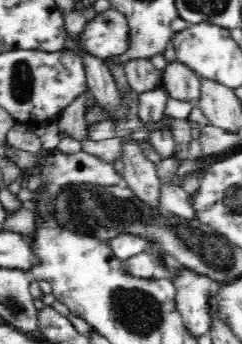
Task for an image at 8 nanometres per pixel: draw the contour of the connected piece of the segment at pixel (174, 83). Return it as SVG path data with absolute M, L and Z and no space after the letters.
M178 60L169 62L162 72L161 87L169 97L183 102L196 104L201 95L201 79Z

